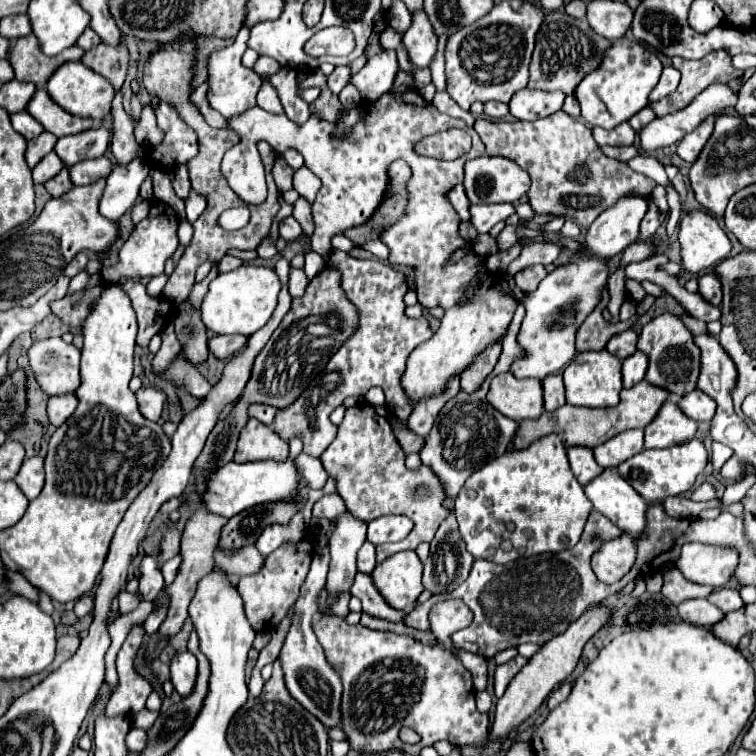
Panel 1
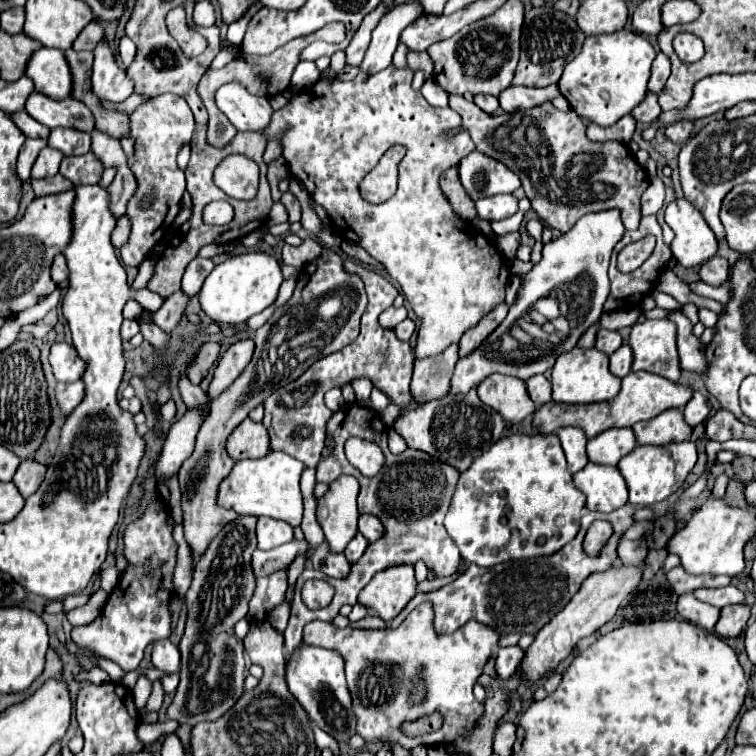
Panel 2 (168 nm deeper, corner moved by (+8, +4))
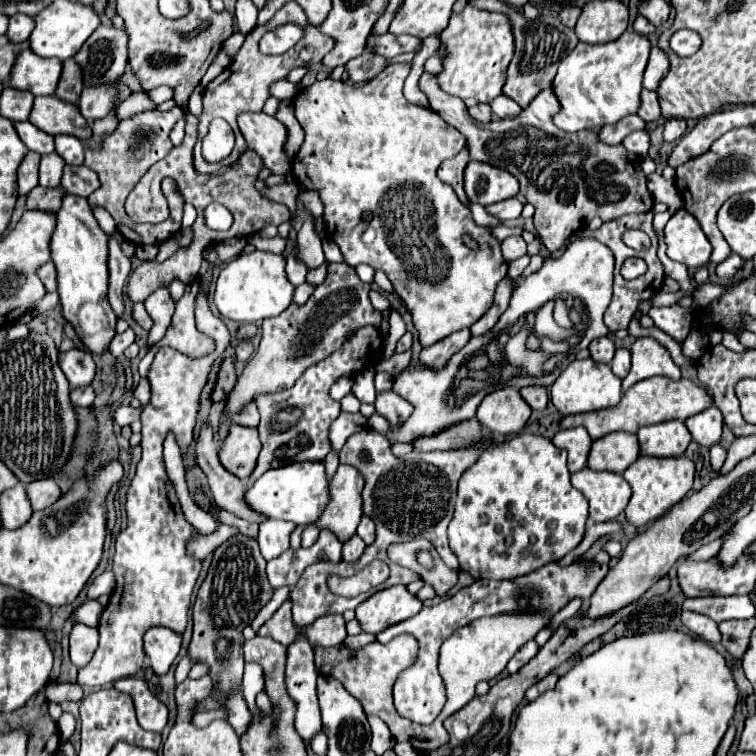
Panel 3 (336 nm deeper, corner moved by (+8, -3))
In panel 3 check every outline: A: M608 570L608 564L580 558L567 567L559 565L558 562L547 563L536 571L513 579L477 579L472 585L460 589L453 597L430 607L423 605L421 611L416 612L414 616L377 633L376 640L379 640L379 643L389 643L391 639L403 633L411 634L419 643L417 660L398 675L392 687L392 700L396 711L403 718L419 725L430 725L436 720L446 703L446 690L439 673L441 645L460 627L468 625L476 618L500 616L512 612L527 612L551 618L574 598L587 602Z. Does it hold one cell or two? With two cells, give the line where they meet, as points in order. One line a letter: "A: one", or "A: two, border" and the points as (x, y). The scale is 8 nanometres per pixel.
A: one

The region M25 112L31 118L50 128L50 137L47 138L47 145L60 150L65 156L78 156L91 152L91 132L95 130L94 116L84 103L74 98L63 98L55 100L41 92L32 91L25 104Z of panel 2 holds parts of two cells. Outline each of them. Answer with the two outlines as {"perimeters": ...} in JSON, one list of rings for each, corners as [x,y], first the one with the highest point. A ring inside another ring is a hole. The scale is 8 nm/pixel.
{"perimeters":[[[[32,91],[25,104],[25,112],[52,131],[57,127],[89,132],[95,130],[94,116],[84,103],[74,98],[55,100],[41,92]]],[[[57,127],[50,131],[47,145],[60,150],[64,157],[83,155],[91,152],[91,133]]]]}

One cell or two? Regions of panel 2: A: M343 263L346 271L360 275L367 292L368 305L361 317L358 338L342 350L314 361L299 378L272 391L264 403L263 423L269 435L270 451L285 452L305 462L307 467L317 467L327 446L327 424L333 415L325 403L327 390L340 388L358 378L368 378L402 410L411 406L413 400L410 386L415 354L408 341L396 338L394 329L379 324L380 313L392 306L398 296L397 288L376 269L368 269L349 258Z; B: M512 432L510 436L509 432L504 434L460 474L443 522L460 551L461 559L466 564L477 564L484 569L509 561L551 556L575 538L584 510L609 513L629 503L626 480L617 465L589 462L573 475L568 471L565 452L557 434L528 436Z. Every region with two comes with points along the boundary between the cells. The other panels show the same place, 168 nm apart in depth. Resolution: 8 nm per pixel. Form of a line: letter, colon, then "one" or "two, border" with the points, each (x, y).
A: one
B: two, border (573, 475), (573, 483), (584, 495), (585, 509)

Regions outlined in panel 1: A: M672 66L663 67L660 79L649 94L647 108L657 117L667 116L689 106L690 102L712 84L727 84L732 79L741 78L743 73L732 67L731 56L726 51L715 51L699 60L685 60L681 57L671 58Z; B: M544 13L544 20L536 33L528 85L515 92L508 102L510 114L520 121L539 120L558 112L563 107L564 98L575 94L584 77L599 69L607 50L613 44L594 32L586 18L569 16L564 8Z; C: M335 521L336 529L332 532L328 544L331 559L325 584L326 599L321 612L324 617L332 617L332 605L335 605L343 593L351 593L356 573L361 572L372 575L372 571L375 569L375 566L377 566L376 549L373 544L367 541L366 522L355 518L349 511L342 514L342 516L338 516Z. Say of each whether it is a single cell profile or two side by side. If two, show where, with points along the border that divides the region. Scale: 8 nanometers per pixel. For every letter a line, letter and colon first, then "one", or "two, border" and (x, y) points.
A: two, border (672, 64), (680, 75), (677, 86), (670, 94), (660, 99), (649, 101)
B: two, border (527, 87), (545, 91), (558, 90), (565, 96)
C: two, border (366, 541), (356, 552), (356, 569), (358, 571)

